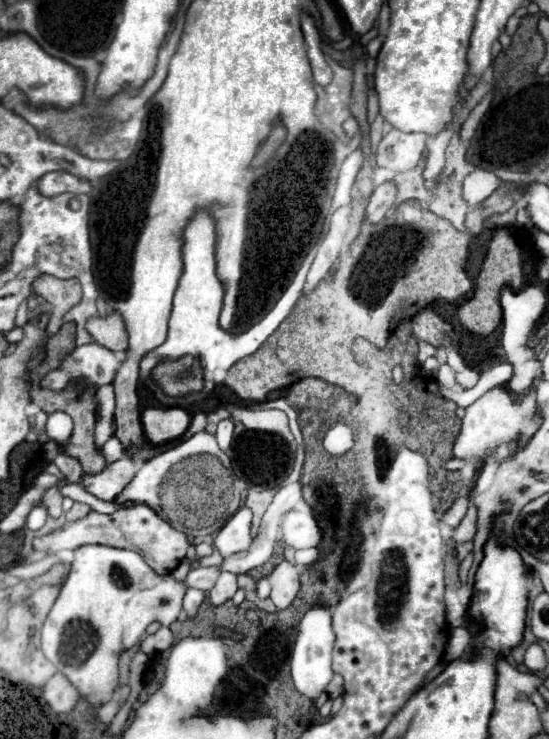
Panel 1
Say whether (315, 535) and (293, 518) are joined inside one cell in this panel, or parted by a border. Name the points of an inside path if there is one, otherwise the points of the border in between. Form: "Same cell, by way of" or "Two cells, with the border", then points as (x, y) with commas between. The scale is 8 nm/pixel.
Same cell, by way of (308, 525)

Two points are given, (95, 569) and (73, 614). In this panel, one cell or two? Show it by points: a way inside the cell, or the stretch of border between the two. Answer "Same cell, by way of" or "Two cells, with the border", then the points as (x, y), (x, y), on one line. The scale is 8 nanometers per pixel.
Same cell, by way of (75, 592)

